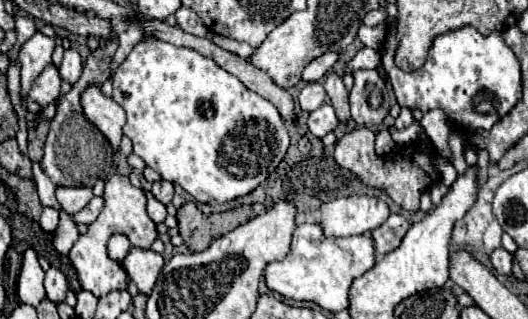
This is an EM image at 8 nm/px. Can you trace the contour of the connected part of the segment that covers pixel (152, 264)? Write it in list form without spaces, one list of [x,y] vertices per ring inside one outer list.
[[[132,247],[122,261],[122,267],[130,275],[130,279],[138,285],[140,293],[150,295],[162,267],[164,267],[164,257],[150,249]]]

